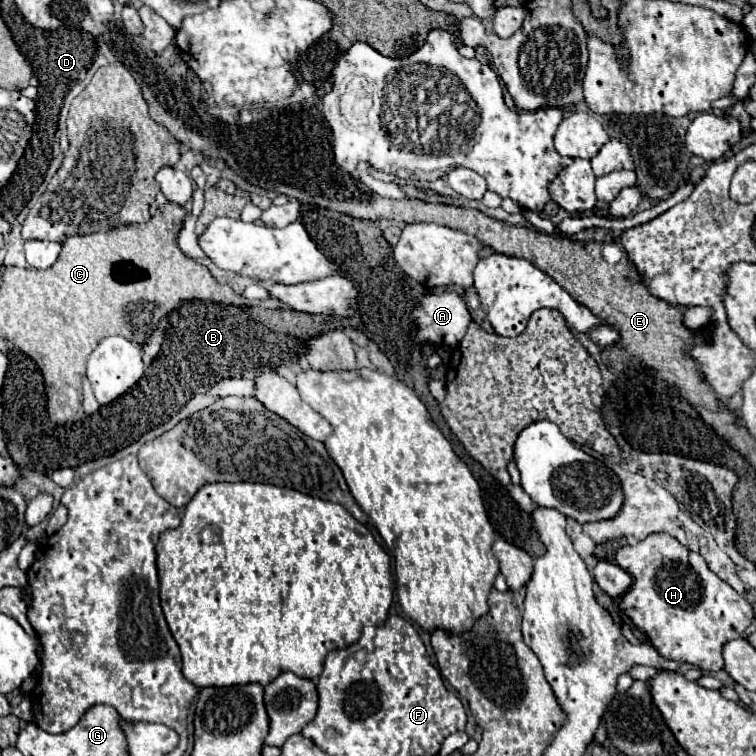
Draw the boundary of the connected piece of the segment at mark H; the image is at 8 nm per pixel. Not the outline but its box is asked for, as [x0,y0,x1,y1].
[616,532,754,672]

